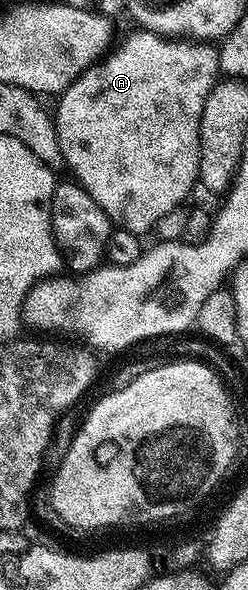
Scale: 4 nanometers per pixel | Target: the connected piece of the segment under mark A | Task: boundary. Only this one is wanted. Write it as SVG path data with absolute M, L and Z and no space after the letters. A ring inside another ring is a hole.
M140 28L134 29L132 38L126 40L121 47L118 45L108 56L101 59L96 66L89 70L84 70L73 83L65 89L65 93L60 95L61 111L56 111L55 125L57 127L57 139L61 149L61 157L64 165L69 165L70 175L75 176L83 189L103 208L103 212L109 217L110 223L116 224L120 229L132 230L136 234L142 235L145 230L152 231L159 220L167 212L180 207L193 190L193 185L198 185L199 179L199 124L203 116L203 104L211 92L211 88L219 81L219 71L217 68L217 55L208 45L186 44L184 41L170 41L170 39L160 35L152 34L150 30Z

